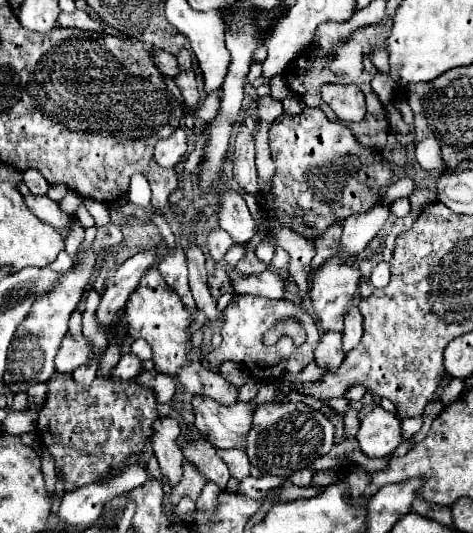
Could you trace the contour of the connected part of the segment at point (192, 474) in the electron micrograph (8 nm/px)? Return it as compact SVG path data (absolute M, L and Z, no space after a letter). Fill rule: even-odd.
M184 459L182 469L184 469L184 475L182 475L180 483L176 483L176 485L170 485L170 481L166 481L166 477L162 477L164 497L168 499L168 503L172 507L178 507L180 499L184 499L184 497L196 501L206 485L206 477L188 459Z

